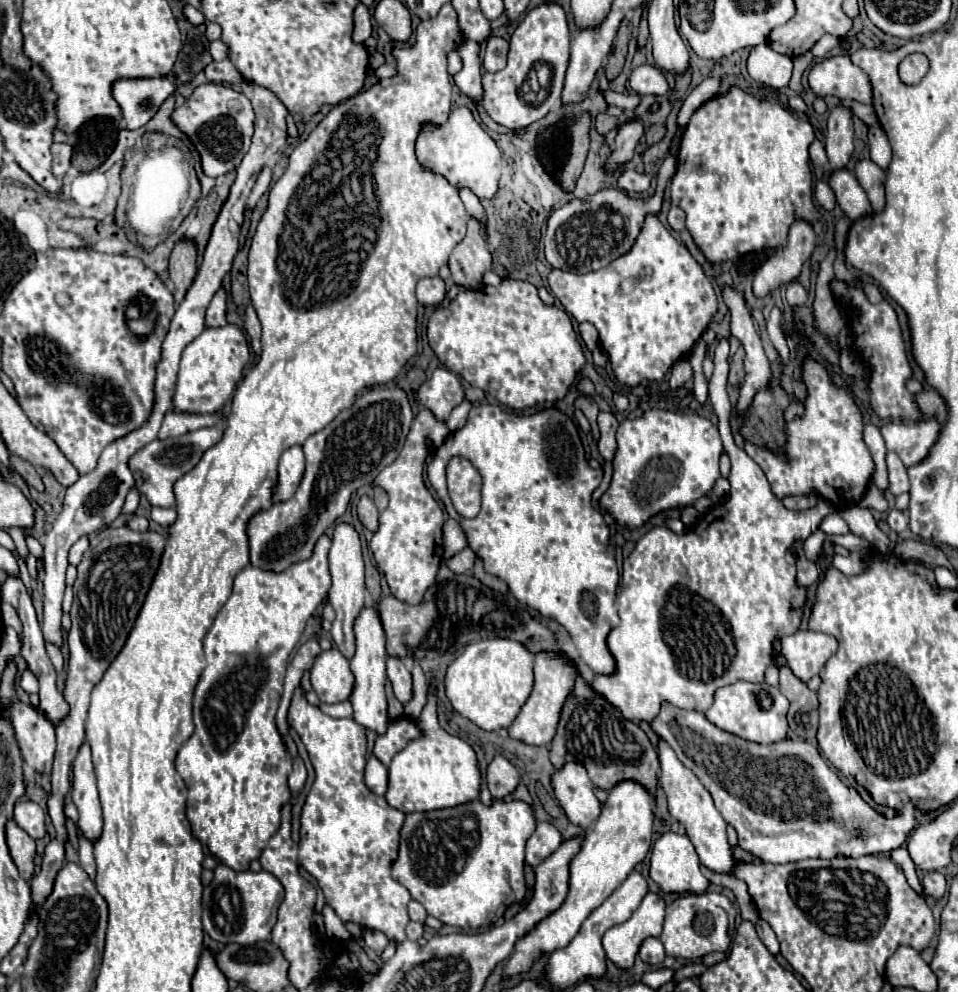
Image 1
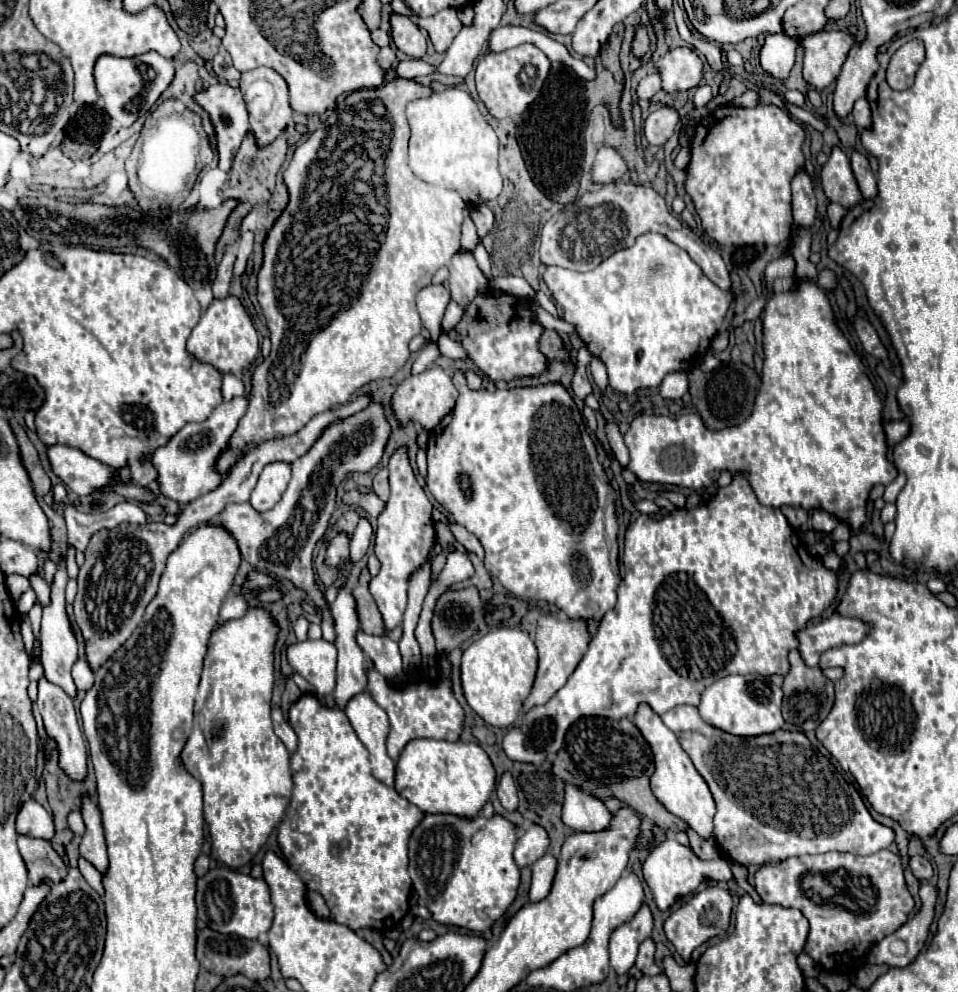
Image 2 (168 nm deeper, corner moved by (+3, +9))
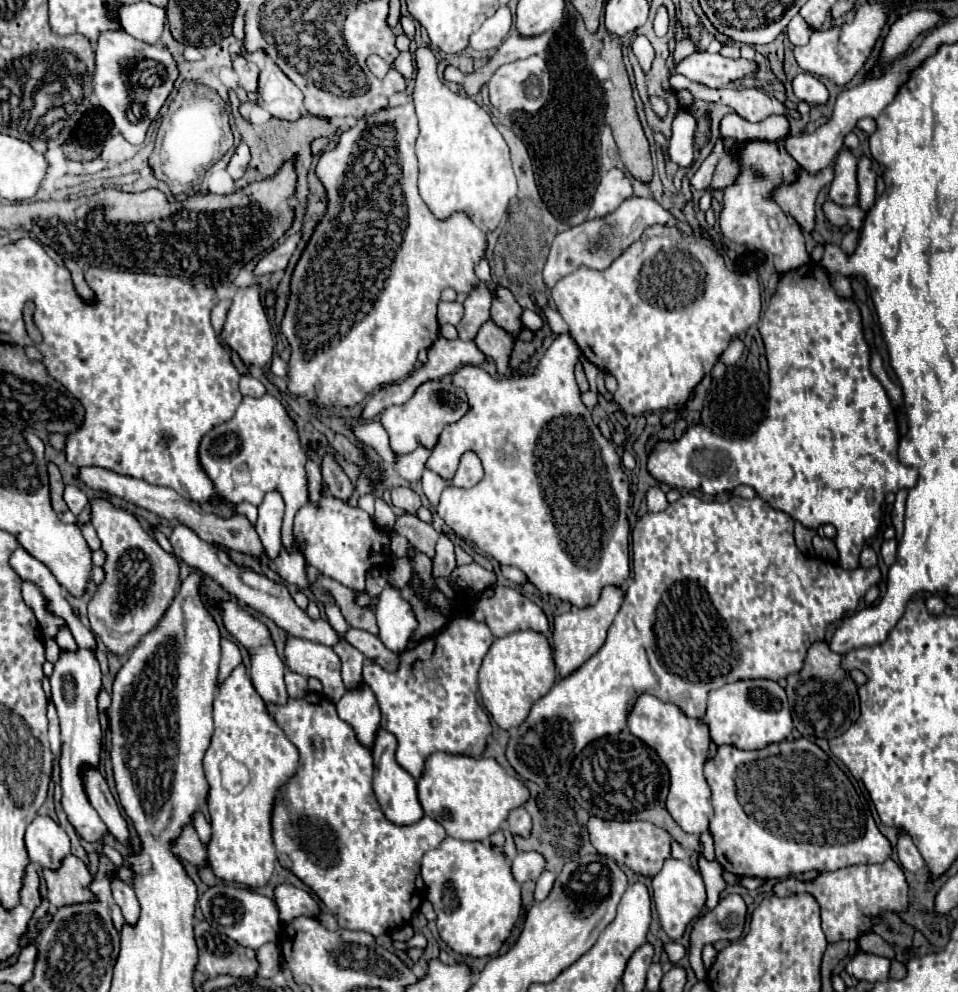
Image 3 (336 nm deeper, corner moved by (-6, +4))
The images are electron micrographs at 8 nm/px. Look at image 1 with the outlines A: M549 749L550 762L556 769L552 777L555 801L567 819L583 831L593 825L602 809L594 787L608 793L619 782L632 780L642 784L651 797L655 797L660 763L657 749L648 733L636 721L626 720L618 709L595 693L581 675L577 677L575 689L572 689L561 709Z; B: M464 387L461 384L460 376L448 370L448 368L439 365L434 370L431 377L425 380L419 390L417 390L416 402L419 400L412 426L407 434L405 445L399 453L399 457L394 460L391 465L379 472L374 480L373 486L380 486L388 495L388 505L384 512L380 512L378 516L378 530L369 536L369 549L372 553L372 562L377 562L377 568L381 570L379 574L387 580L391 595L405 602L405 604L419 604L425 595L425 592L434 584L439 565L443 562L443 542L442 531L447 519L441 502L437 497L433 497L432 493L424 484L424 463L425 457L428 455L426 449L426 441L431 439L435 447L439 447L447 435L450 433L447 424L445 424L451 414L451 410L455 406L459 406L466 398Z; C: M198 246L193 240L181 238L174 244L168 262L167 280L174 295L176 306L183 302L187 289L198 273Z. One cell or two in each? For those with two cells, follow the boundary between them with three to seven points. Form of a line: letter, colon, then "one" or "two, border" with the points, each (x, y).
A: two, border (556, 769), (569, 761), (577, 761), (586, 770), (588, 778), (594, 786)
B: two, border (419, 407), (426, 407), (438, 419), (444, 422)
C: one

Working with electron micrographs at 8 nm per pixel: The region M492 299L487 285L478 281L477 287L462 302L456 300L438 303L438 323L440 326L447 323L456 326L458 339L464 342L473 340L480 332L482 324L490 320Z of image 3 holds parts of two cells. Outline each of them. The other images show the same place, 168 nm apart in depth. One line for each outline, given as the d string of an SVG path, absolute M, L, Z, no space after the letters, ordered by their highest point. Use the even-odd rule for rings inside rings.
M478 281L477 287L462 300L464 316L456 326L458 339L464 342L475 339L482 324L490 320L492 299L487 285Z
M461 300L453 302L440 301L438 303L438 323L440 326L449 323L449 325L457 326L464 316L464 307Z

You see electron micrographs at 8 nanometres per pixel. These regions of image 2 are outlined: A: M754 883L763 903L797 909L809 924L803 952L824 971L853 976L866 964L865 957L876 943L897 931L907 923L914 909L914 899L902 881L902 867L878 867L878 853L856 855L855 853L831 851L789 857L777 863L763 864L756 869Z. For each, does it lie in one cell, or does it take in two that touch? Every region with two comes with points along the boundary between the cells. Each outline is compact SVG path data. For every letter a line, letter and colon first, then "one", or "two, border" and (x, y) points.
A: one

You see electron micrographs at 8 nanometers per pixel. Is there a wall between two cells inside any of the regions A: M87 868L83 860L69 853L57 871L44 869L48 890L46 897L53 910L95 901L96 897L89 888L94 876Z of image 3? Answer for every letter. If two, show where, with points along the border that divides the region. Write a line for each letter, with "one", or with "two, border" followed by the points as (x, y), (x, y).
A: one

